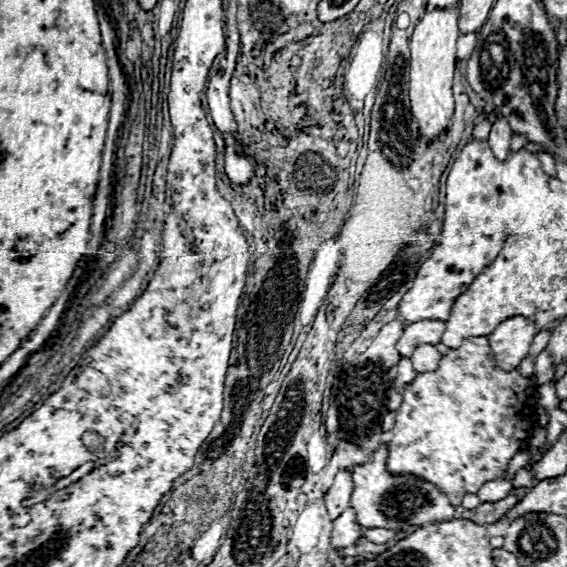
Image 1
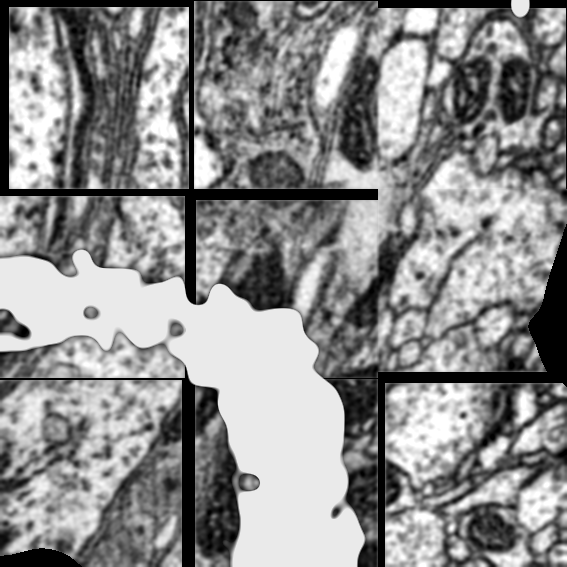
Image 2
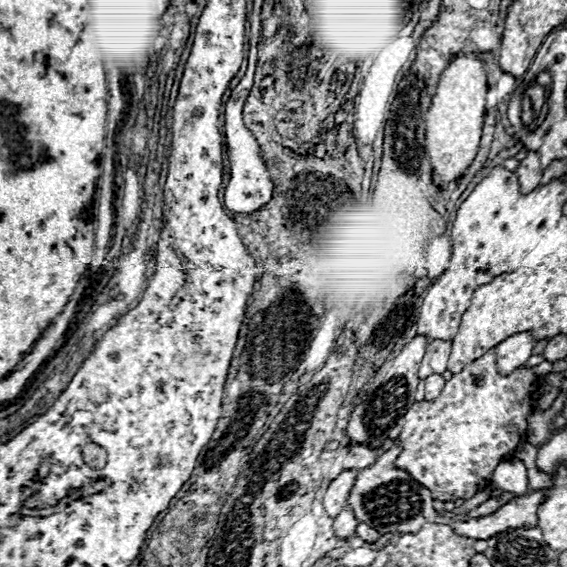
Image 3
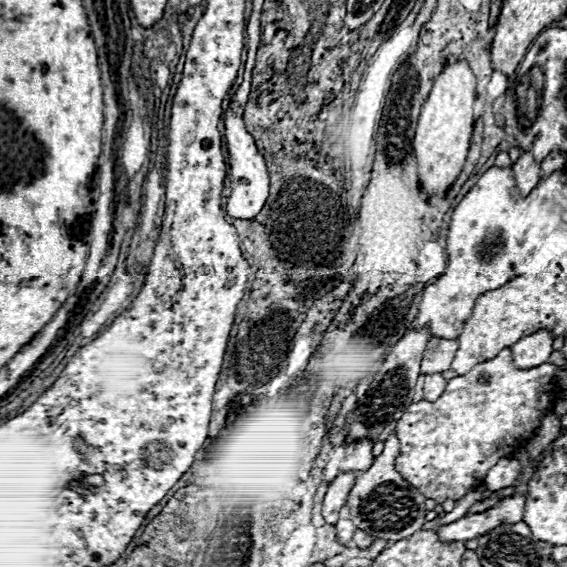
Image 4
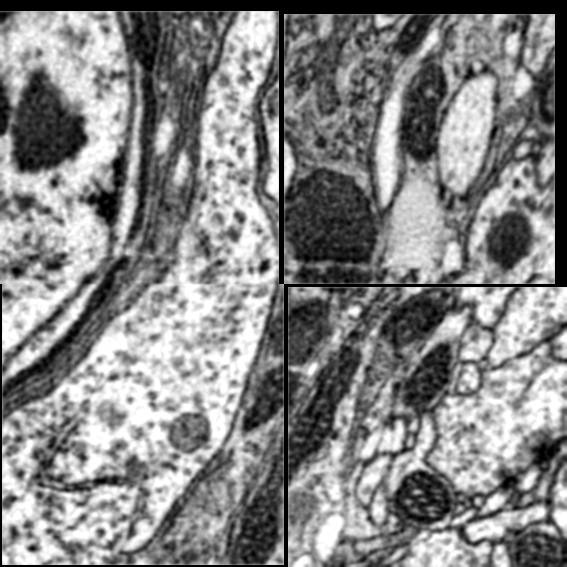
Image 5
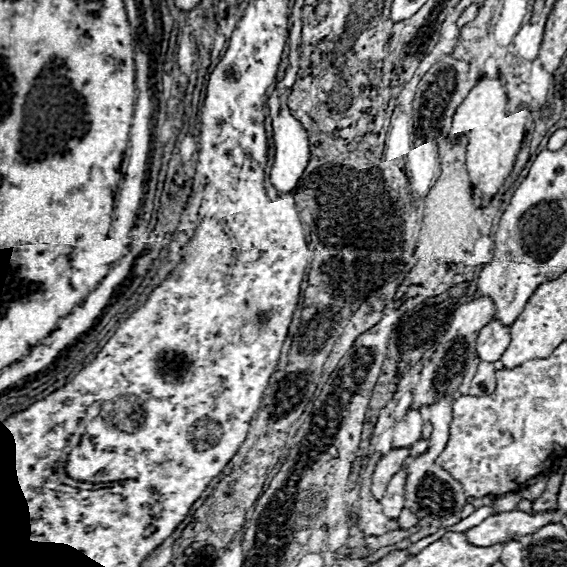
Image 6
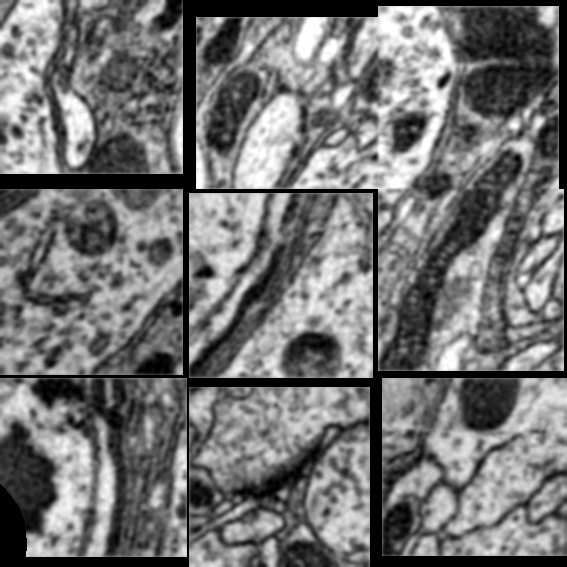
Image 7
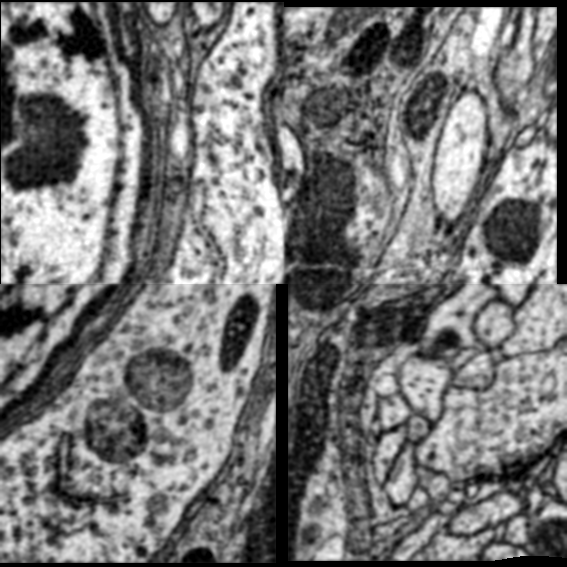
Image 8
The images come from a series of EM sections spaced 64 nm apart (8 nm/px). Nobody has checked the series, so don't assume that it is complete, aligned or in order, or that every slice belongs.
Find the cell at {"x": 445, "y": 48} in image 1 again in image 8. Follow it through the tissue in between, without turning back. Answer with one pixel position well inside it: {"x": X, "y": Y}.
{"x": 458, "y": 162}

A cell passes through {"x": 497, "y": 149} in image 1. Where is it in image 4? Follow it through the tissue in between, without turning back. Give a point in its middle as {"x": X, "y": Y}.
{"x": 526, "y": 171}

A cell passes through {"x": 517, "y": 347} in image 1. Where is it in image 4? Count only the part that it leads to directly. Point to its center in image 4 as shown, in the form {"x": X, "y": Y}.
{"x": 532, "y": 351}

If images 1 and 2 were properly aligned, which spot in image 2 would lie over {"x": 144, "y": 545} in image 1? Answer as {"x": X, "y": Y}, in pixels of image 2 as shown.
{"x": 102, "y": 531}

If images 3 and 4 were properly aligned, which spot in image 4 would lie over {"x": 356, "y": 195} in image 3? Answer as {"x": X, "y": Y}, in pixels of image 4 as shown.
{"x": 343, "y": 200}

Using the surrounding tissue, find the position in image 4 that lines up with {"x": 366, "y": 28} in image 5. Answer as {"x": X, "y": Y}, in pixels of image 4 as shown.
{"x": 340, "y": 24}

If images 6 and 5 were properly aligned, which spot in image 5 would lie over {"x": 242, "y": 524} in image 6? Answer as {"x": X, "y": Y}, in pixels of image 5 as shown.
{"x": 229, "y": 522}

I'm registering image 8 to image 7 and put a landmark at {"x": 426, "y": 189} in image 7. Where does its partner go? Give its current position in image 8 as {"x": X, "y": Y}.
{"x": 253, "y": 410}

